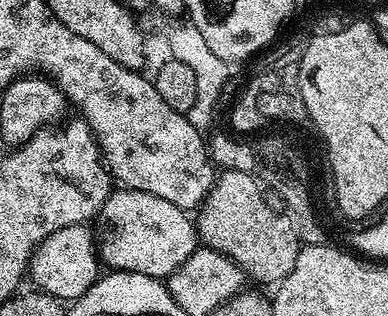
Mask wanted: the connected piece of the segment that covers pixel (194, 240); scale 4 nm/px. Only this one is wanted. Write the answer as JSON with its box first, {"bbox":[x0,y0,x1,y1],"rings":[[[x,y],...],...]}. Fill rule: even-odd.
{"bbox":[97,189,200,280],"rings":[[[112,189],[101,211],[103,231],[97,234],[97,253],[104,267],[115,272],[144,274],[166,280],[200,245],[192,215],[149,192]]]}

